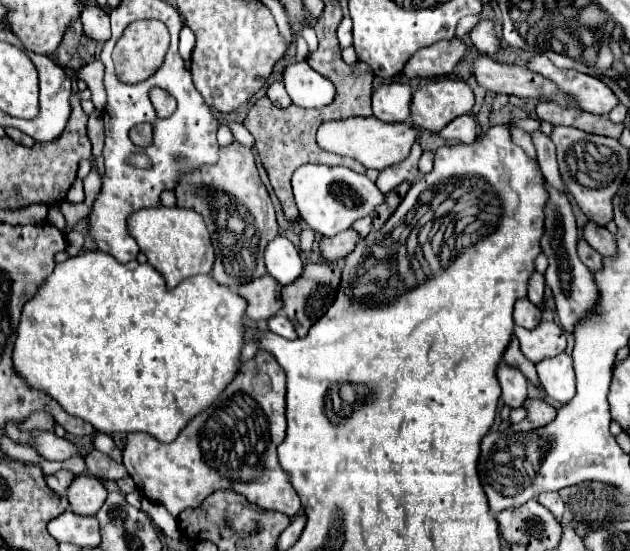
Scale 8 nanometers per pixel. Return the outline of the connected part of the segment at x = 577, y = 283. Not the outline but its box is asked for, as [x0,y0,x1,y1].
[540,181,596,333]

